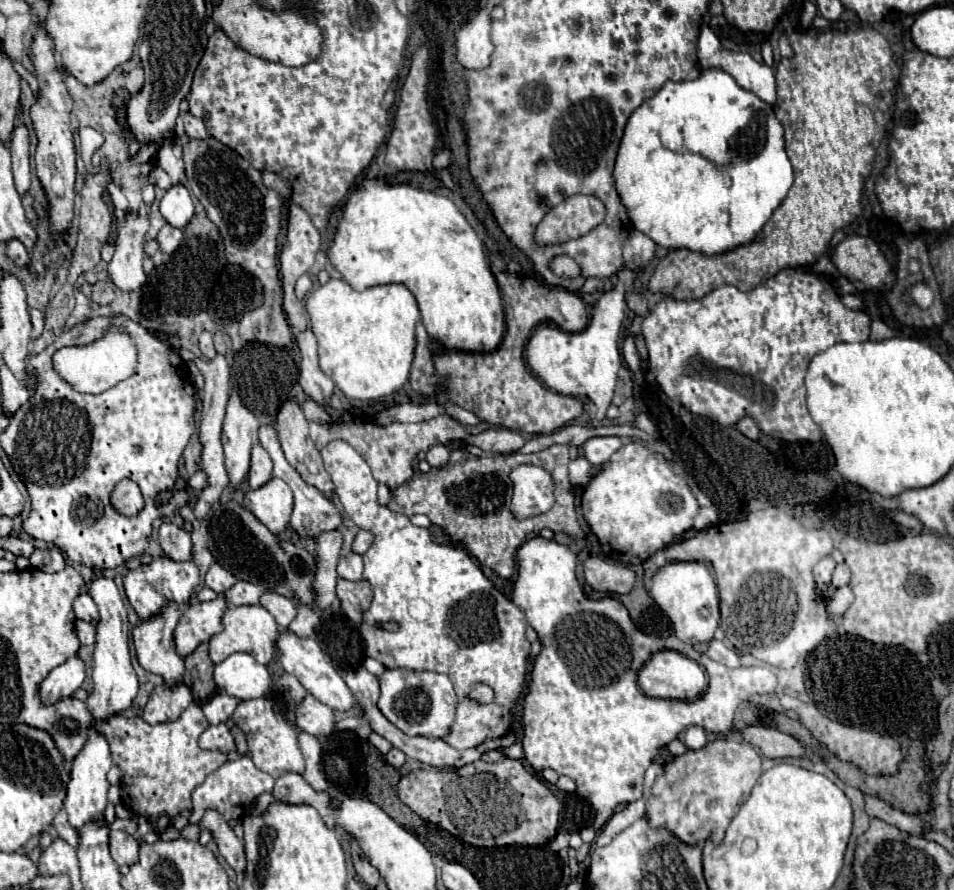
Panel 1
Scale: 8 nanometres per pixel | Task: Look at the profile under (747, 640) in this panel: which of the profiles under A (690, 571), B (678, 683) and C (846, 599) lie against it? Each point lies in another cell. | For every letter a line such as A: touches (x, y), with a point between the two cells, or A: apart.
A: touches (713, 574)
B: apart
C: touches (826, 606)

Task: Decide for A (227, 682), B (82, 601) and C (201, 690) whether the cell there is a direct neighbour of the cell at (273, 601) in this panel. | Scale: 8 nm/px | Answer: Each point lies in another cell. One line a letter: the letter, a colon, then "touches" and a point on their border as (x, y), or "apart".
A: apart
B: apart
C: apart

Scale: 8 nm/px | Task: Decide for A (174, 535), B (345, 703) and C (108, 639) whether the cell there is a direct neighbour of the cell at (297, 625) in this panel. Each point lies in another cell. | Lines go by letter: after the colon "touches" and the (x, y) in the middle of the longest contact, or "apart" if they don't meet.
A: apart
B: touches (297, 635)
C: apart

